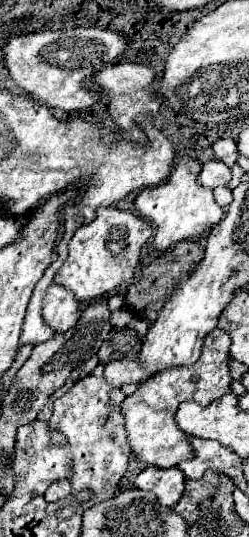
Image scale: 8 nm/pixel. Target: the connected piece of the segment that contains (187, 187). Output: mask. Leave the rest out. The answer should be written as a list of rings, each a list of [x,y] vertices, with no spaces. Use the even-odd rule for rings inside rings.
[[[186,156],[176,164],[176,168],[172,170],[166,182],[146,188],[138,194],[134,206],[140,212],[140,216],[150,220],[150,224],[154,226],[154,246],[158,250],[168,250],[170,246],[182,240],[196,238],[202,232],[208,232],[214,224],[218,224],[224,218],[224,208],[216,204],[212,190],[198,184],[200,172],[202,172],[202,164]]]

